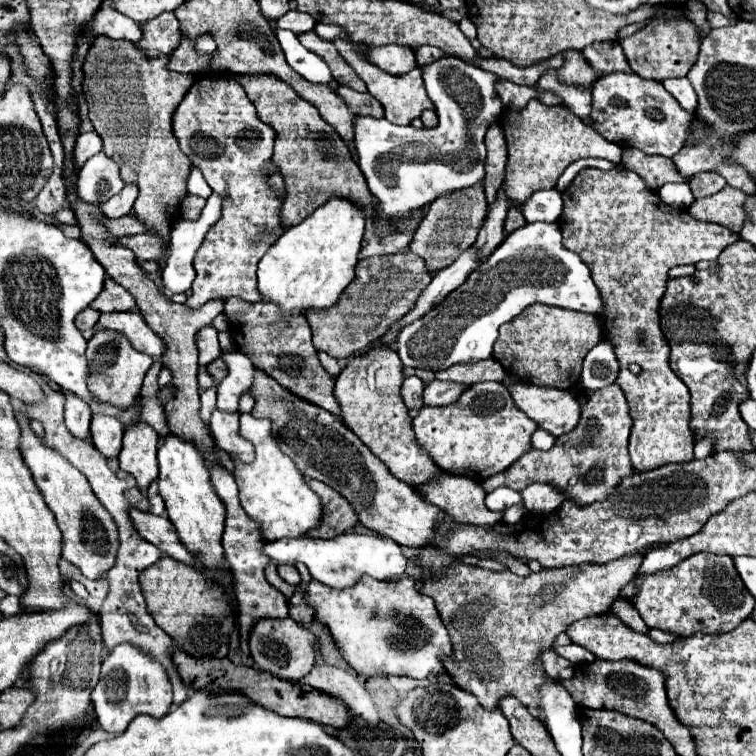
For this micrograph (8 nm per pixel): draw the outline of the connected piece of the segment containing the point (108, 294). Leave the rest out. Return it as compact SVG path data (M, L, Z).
M107 279L101 297L97 297L97 301L93 301L91 307L101 313L113 313L113 311L133 311L137 305L135 299L121 285L117 285L113 279Z

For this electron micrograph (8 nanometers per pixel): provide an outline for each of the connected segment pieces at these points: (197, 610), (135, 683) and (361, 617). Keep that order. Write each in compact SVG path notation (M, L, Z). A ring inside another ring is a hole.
M163 557L163 559L159 559L159 563L151 565L149 569L145 569L141 573L139 585L141 585L143 597L147 601L149 615L155 617L155 623L173 639L173 643L177 647L181 647L185 653L189 653L191 657L197 657L197 659L203 659L203 657L223 659L223 657L227 657L227 653L229 653L229 635L233 631L237 615L233 613L233 609L227 601L227 593L219 583L205 581L203 573L197 571L195 567L189 567L185 563L177 563L171 557Z
M121 643L117 645L103 661L101 679L91 693L91 701L95 707L95 715L105 731L119 735L127 729L127 725L137 715L151 715L151 717L165 717L171 709L171 683L163 671L163 667L145 655L135 645Z
M363 577L355 587L347 587L347 589L331 589L313 579L307 585L305 597L317 609L315 619L329 627L343 657L349 661L349 665L355 671L365 675L375 675L375 673L407 675L413 679L425 679L429 673L445 671L441 663L441 655L451 653L451 641L445 625L439 619L433 599L419 593L415 579L401 577L391 581L377 581L373 577Z

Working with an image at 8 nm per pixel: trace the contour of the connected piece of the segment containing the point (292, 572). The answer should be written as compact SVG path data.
M277 565L277 573L283 581L287 581L293 587L297 587L301 583L301 575L299 575L295 565Z

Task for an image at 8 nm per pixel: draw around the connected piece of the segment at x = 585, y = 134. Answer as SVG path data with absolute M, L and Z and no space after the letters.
M531 99L521 111L505 109L499 117L499 125L505 131L509 151L503 189L513 203L529 199L539 189L553 189L563 171L577 159L601 157L617 165L621 163L623 149L617 143L603 139L589 123L573 117L573 113L569 113L563 105L547 107L537 99Z

